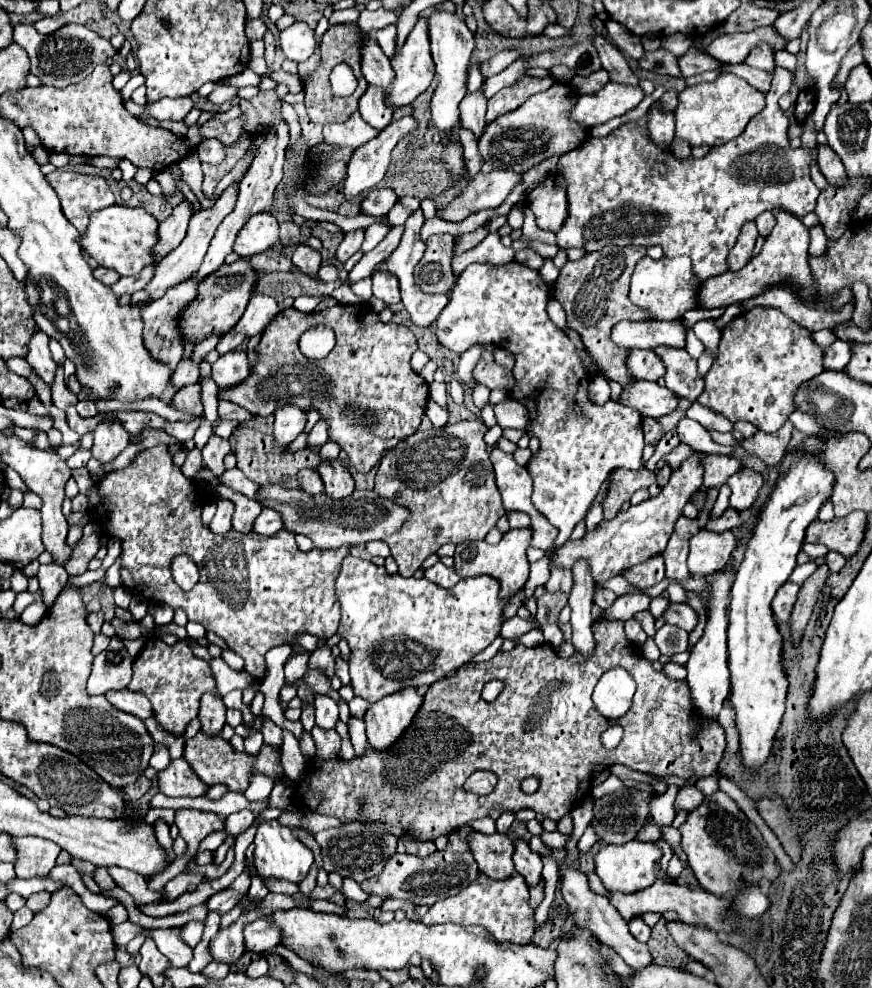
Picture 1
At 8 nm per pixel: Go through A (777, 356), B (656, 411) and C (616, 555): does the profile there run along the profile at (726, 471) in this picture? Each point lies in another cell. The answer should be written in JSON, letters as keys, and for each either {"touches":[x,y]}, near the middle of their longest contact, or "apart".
{"A":"apart","B":"apart","C":{"touches":[703,471]}}

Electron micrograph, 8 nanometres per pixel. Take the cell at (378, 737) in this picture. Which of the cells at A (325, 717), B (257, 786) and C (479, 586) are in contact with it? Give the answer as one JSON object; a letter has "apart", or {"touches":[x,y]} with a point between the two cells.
{"A":"apart","B":"apart","C":{"touches":[394,693]}}

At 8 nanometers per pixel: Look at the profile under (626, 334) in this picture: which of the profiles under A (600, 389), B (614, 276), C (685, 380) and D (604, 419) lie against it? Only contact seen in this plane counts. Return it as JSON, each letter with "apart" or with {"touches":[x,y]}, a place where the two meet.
{"A":"apart","B":{"touches":[620,321]},"C":{"touches":[668,347]},"D":"apart"}

